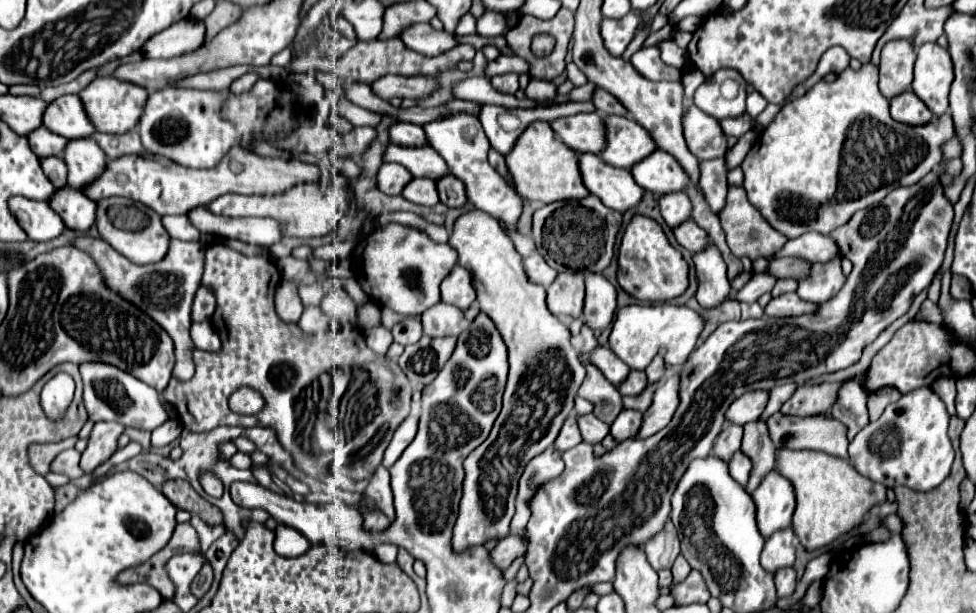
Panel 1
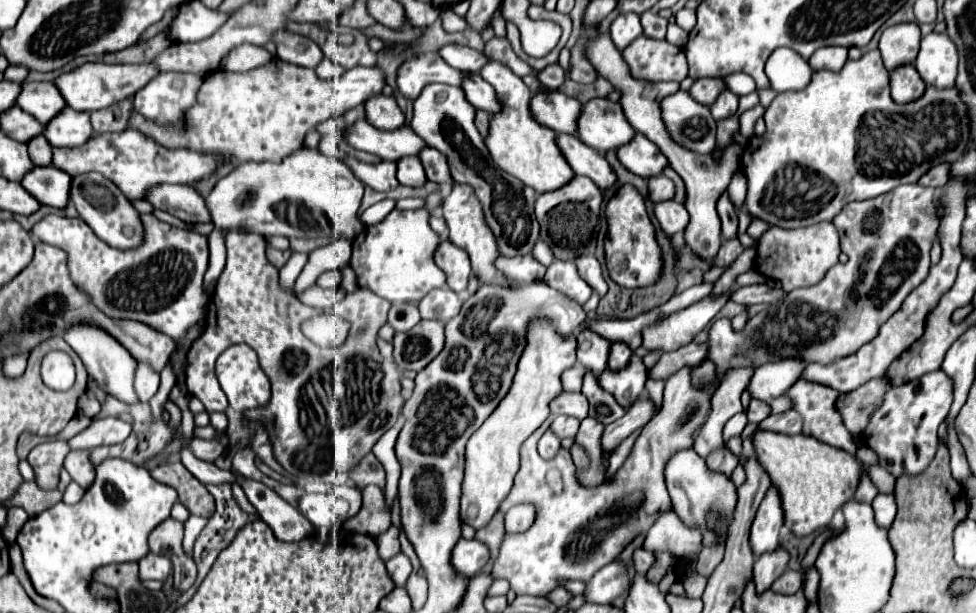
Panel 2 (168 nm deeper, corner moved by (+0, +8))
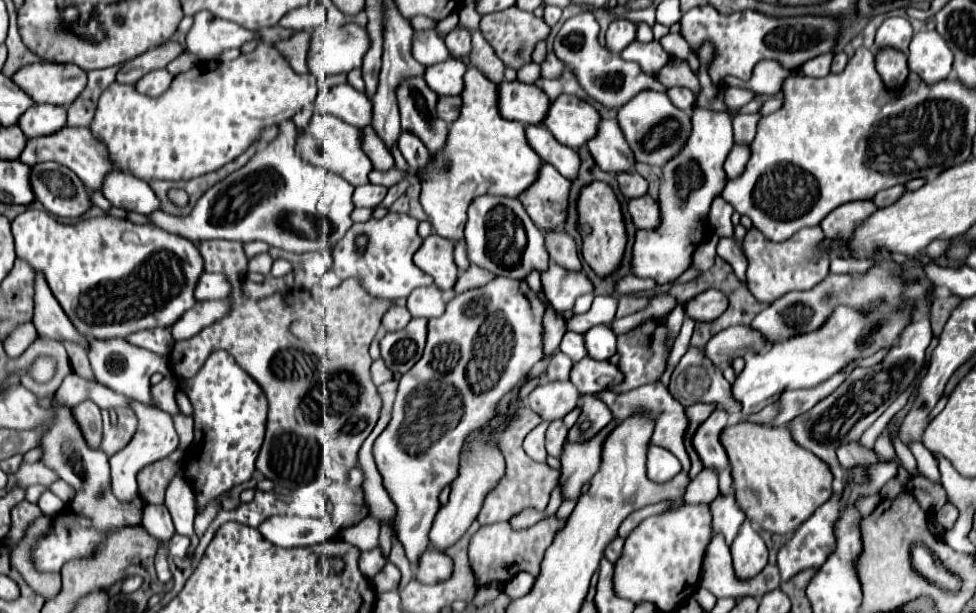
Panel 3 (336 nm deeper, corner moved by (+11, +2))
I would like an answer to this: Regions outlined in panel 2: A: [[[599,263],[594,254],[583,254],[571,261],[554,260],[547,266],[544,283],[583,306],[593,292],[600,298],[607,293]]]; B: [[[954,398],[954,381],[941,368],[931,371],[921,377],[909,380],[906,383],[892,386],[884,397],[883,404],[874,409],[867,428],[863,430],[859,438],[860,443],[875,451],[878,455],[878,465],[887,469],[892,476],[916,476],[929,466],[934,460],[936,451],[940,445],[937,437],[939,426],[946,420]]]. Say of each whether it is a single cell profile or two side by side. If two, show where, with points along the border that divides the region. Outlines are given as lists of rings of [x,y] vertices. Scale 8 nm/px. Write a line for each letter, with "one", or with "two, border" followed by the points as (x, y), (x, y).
A: two, border (574, 260), (578, 274), (593, 291)
B: one

